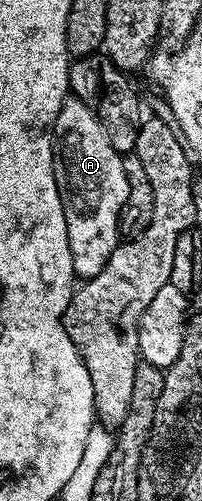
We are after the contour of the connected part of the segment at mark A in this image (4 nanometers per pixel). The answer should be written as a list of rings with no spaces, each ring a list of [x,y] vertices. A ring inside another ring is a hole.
[[[67,96],[62,110],[54,120],[52,130],[54,146],[54,174],[56,187],[60,191],[60,203],[64,207],[64,219],[68,223],[68,247],[72,251],[72,267],[79,278],[85,279],[100,275],[104,263],[108,263],[108,255],[120,243],[118,235],[118,212],[128,199],[128,175],[124,175],[123,154],[112,147],[100,119],[85,105],[79,97]]]

